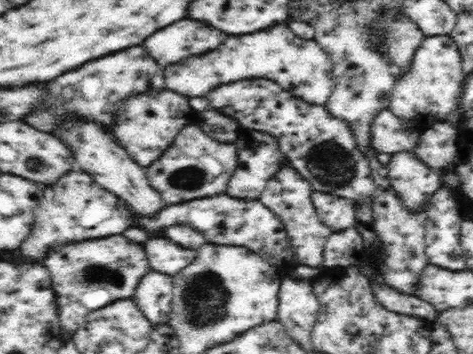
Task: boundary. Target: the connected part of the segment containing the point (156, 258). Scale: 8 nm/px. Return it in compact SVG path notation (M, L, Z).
M149 239L145 243L145 251L147 251L151 267L155 271L161 271L167 275L179 273L197 255L195 249L179 247L177 243L169 241L169 239Z

